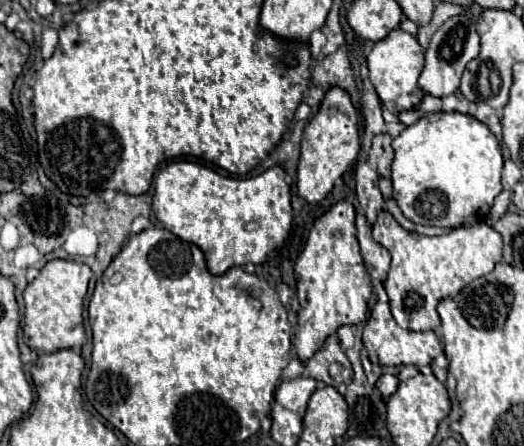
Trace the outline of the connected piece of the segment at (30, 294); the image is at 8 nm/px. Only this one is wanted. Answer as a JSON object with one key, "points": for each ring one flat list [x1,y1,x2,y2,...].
{"points":[[50,260,40,270,36,280,28,284,28,288,24,290,24,304,26,304,24,342,32,350,56,352,60,348,80,348,84,344,86,334,82,312,90,278,92,270,86,264,74,260]]}

